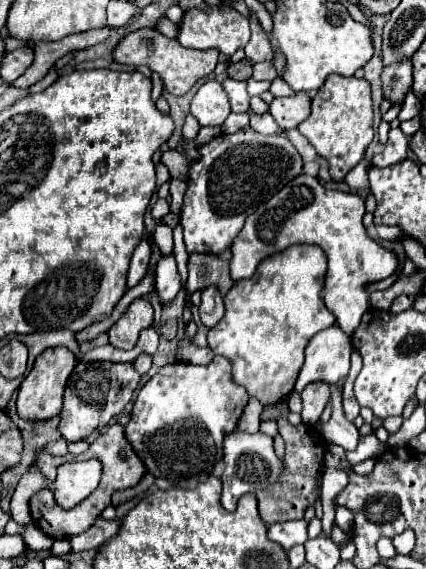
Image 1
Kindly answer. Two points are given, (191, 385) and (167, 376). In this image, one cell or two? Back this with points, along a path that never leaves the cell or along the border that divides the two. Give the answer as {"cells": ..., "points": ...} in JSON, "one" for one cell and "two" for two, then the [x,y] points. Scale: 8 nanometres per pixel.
{"cells":"one","points":[[178,380]]}

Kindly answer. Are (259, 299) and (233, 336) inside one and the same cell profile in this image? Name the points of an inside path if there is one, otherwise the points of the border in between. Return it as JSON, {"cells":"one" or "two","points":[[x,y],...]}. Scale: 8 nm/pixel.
{"cells":"one","points":[[241,317]]}

